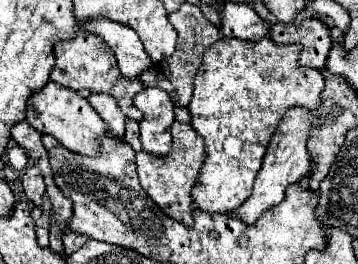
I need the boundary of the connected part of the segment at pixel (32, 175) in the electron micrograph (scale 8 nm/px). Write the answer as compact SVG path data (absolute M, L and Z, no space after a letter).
M30 164L30 166L24 168L22 186L24 186L24 194L28 196L28 200L34 206L42 206L42 196L44 196L46 184L44 184L44 178L42 178L40 168L36 164Z

